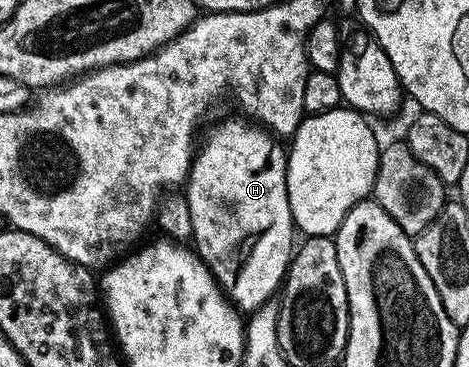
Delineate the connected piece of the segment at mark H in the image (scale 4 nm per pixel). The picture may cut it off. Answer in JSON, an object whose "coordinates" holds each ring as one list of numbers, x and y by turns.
{"coordinates":[[239,118,224,119,209,129,205,139,203,136,182,194,190,205,191,242,196,254,220,284,224,298,237,311,251,313,281,290,294,254,294,224,287,199,288,157,285,148,280,148,281,140,271,130,263,131,252,124,255,122]]}

